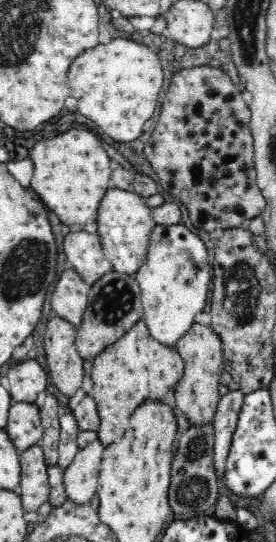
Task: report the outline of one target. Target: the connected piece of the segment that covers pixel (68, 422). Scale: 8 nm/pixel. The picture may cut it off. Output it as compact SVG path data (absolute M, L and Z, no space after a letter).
M68 407L61 408L59 421L60 434L57 447L59 457L57 465L65 471L72 464L72 460L74 460L76 454L81 450L77 444L77 434L80 430L75 416Z

